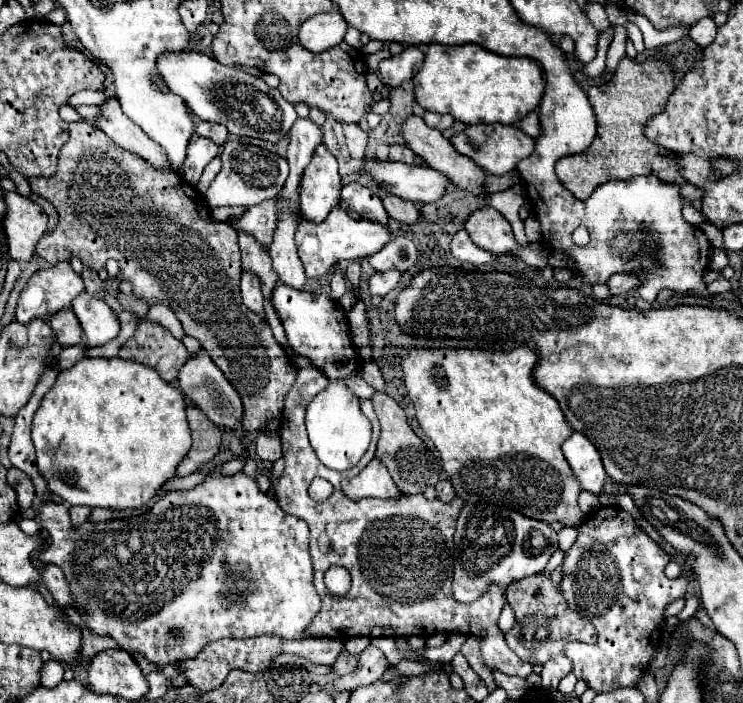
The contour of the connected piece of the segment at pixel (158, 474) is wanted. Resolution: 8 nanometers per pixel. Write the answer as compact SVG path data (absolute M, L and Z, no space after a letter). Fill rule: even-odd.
M83 357L73 367L61 371L57 381L53 383L53 387L41 399L41 405L39 405L39 409L33 417L31 439L33 439L35 451L37 451L39 473L47 479L49 489L53 493L63 497L71 505L111 507L111 509L131 509L131 507L145 505L151 497L155 497L155 493L161 489L161 485L175 475L175 469L177 469L179 461L187 455L187 451L191 447L191 433L189 433L189 425L187 425L187 417L185 417L185 397L183 397L183 393L177 387L165 383L155 369L149 369L149 367L139 365L135 361L125 361L121 357L111 357L111 359L107 359L107 357Z

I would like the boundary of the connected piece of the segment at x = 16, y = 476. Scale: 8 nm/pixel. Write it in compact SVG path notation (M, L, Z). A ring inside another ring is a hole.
M11 467L7 471L7 483L17 491L21 509L29 509L33 503L33 497L35 497L35 489L33 489L31 479L23 471L19 471L17 467Z

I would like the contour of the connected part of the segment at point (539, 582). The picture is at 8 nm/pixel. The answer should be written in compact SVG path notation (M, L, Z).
M543 573L511 583L507 587L507 601L515 611L515 625L505 633L507 645L513 653L517 653L523 661L529 661L531 665L543 665L551 657L557 657L559 653L563 653L563 647L569 641L595 641L593 625L579 619L575 611L569 611L559 587L551 585L551 579Z

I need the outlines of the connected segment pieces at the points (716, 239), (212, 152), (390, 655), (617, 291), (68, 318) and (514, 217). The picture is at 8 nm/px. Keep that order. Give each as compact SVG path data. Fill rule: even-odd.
M707 221L701 223L699 227L707 235L711 245L713 245L715 249L723 249L723 233L721 233L719 227Z
M193 135L187 147L187 159L183 163L183 179L191 185L195 185L199 181L199 177L203 174L203 169L207 167L207 163L219 153L219 147L205 137Z
M375 637L375 639L371 639L371 643L375 647L379 647L387 655L387 659L391 659L393 663L399 663L401 661L401 653L397 653L395 639L393 637Z
M613 275L609 279L609 283L607 283L607 289L609 289L611 297L615 297L615 295L623 295L623 293L635 289L637 285L639 285L639 281L635 277L629 277L629 275Z
M63 309L63 311L55 313L55 315L51 315L49 325L55 331L55 339L57 339L57 343L61 347L81 343L83 329L79 329L79 319L69 309Z
M517 183L515 187L507 189L507 191L501 191L501 193L493 193L493 195L487 195L483 199L485 207L495 207L513 227L513 235L515 235L515 241L519 245L529 245L527 237L525 237L525 231L523 231L523 223L519 219L519 207L527 201L525 193L523 193L523 187L521 183Z

